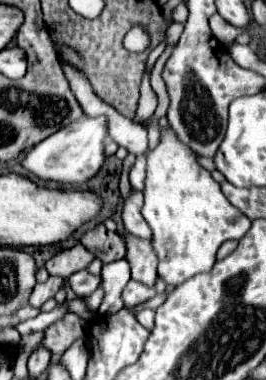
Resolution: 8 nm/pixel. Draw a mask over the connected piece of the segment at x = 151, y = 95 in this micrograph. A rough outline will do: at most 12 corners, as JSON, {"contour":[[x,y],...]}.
{"contour":[[150,72],[143,75],[137,116],[144,124],[158,105],[151,87]]}

